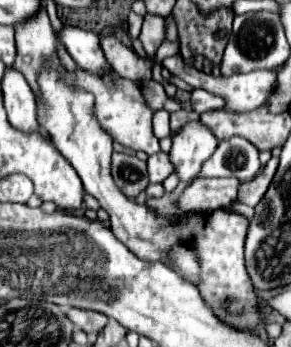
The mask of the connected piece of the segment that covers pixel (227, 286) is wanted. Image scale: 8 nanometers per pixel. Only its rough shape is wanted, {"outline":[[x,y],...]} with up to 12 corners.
{"outline":[[42,71],[40,125],[140,259],[192,245],[214,315],[256,331],[242,259],[248,219],[166,223],[118,191],[92,95]]}

